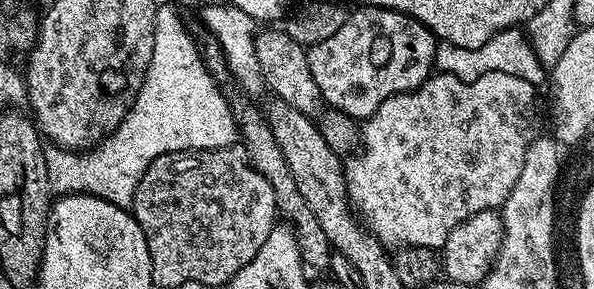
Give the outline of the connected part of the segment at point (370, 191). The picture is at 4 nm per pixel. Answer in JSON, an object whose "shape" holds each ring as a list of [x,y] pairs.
{"shape":[[[437,72],[415,89],[383,100],[383,104],[375,108],[372,116],[360,123],[361,145],[356,153],[349,156],[354,156],[354,158],[346,157],[343,162],[345,192],[349,196],[349,204],[353,207],[357,217],[386,248],[426,246],[437,250],[444,246],[447,236],[451,236],[451,228],[463,224],[463,220],[475,216],[475,212],[497,210],[504,206],[511,188],[515,188],[515,180],[519,180],[519,172],[523,172],[523,160],[527,156],[527,148],[539,137],[537,90],[538,87],[534,83],[523,80],[519,76],[507,76],[507,72],[487,72],[487,76],[479,76],[479,80],[470,82],[464,82],[450,74]]]}

